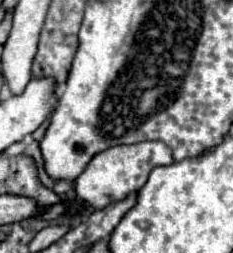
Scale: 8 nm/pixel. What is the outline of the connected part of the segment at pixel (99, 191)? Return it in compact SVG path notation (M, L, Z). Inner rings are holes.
M160 140L138 142L138 144L118 144L114 148L106 148L102 152L98 152L98 156L94 156L90 160L90 164L84 168L84 172L76 178L74 190L76 190L78 198L88 202L92 208L104 208L110 202L126 198L128 192L140 190L142 184L146 184L152 168L172 164L172 162L174 160L172 160L170 148Z

